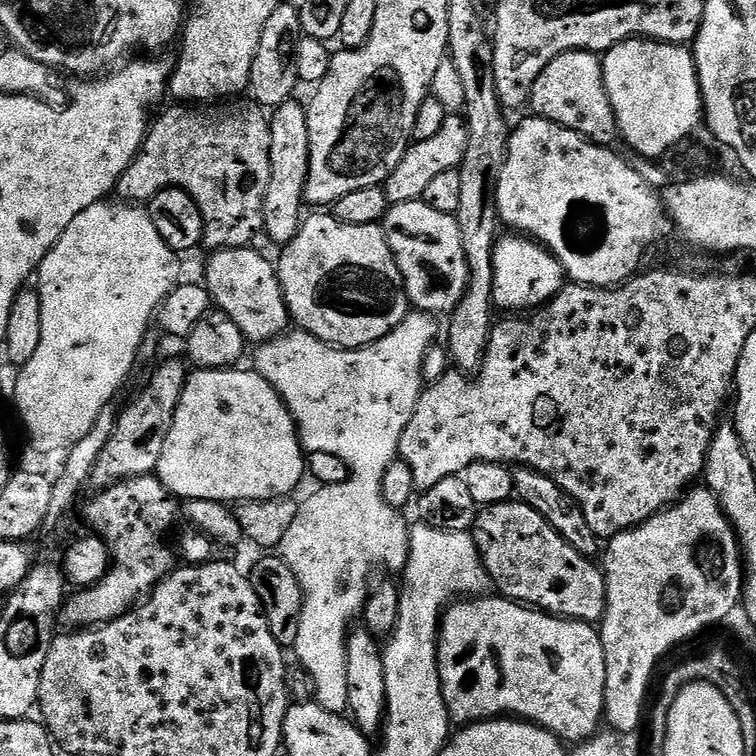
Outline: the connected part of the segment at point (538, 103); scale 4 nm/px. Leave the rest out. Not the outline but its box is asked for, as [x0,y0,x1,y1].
[530,52,618,145]

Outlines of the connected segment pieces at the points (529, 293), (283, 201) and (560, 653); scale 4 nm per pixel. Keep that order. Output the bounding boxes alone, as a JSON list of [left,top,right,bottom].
[[492,234,566,314],[264,98,310,246],[436,594,606,742]]

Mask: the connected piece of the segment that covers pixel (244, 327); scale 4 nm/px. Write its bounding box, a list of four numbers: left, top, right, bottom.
[206,246,290,342]

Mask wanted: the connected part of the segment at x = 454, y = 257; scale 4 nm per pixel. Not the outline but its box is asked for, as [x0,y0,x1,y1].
[382,200,468,314]

